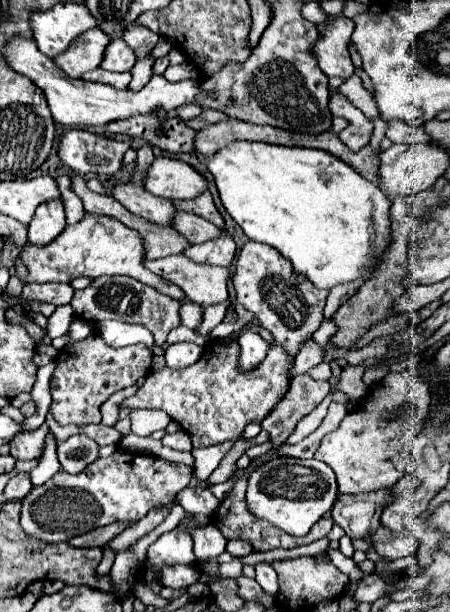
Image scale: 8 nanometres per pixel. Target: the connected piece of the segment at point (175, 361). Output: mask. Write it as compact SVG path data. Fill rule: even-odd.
M179 342L179 344L171 344L165 350L165 360L169 368L187 368L195 364L195 360L199 360L201 354L203 354L201 346L193 342Z

